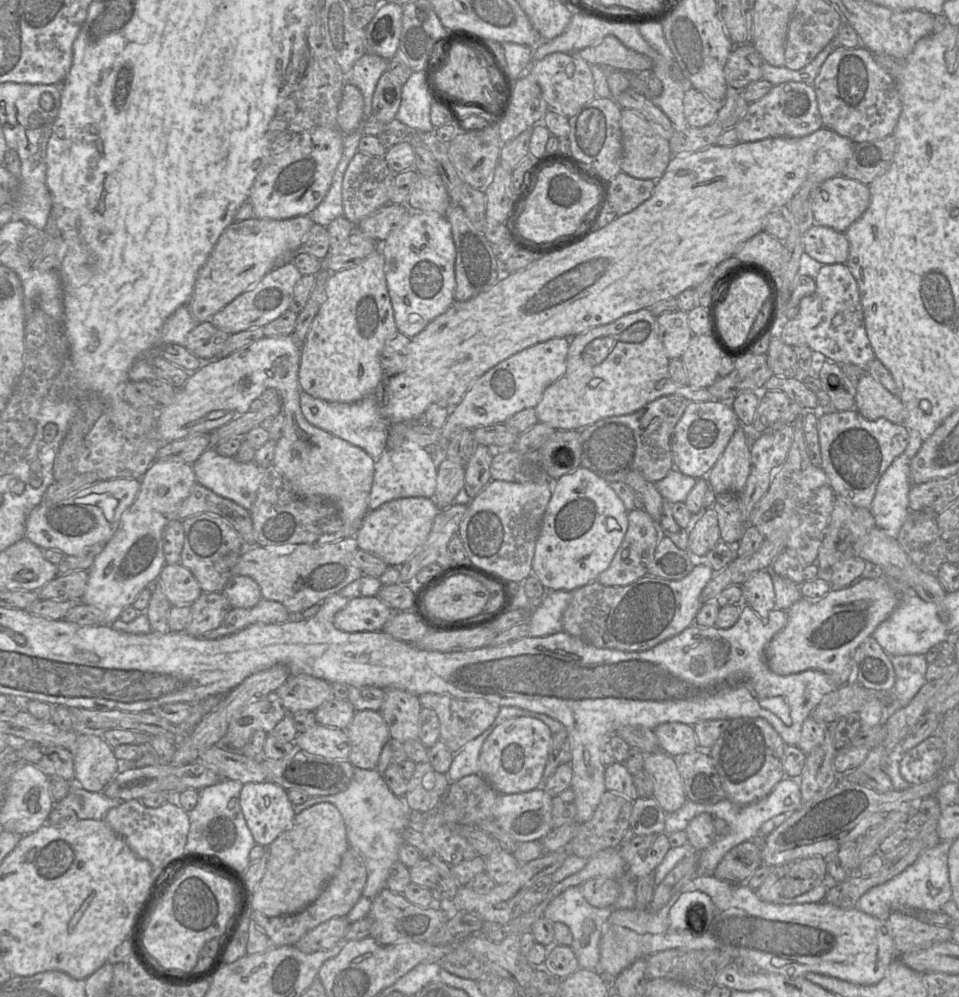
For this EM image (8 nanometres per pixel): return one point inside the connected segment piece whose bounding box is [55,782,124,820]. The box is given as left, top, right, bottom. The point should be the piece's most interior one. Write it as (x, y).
(87, 805)

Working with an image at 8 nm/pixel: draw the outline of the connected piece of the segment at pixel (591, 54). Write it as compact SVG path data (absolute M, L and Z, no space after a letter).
M606 36L599 44L569 53L578 56L590 65L597 64L606 69L639 72L652 68L649 57L626 47L615 36Z

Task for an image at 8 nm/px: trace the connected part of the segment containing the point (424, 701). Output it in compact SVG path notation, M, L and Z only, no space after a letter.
M425 693L418 696L422 708L436 712L440 723L440 741L455 755L468 742L480 736L495 721L500 707L485 700L462 700L446 695Z

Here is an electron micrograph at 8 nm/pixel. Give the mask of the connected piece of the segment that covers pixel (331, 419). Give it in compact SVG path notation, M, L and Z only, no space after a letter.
M301 390L300 407L310 424L362 448L373 459L378 459L386 449L390 423L380 413L376 392L356 402L339 403L314 398Z

